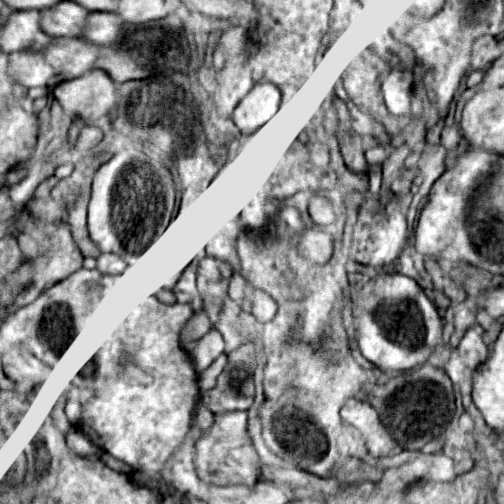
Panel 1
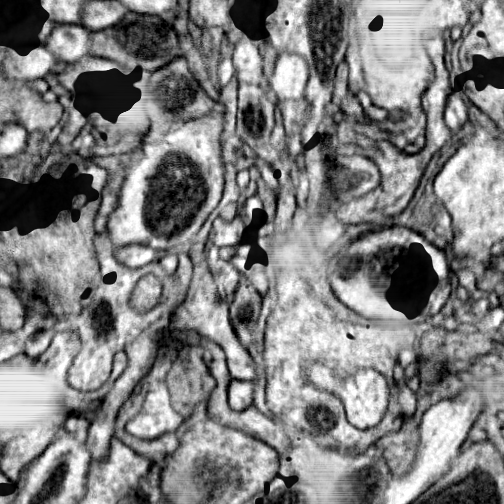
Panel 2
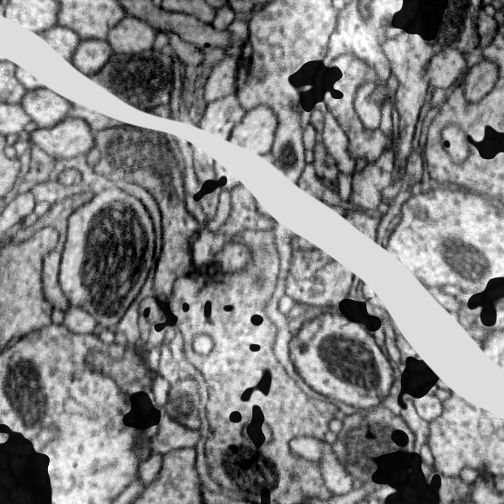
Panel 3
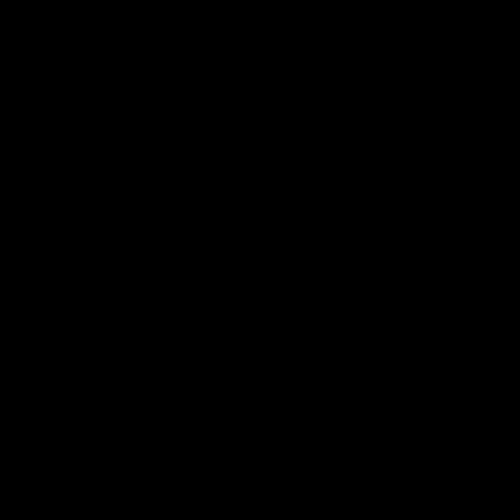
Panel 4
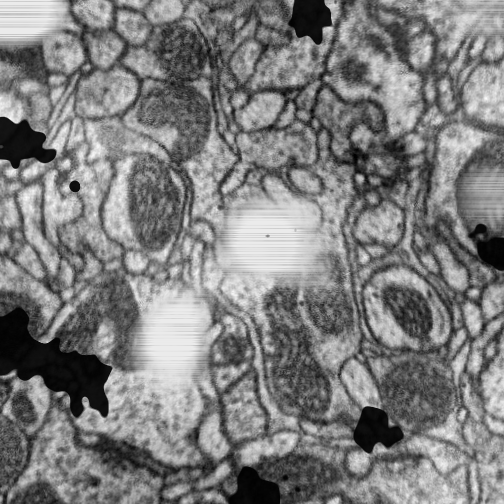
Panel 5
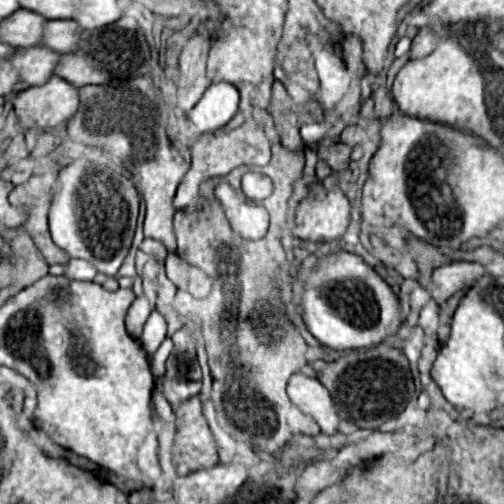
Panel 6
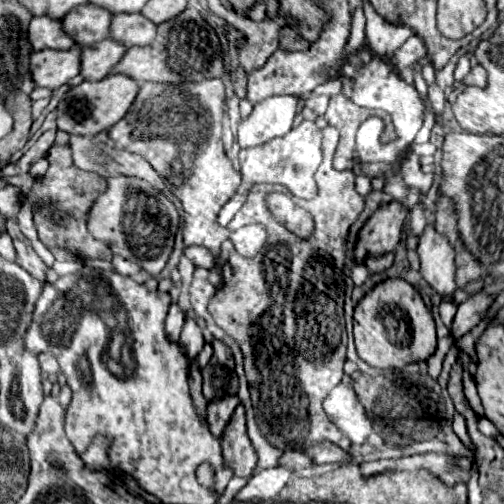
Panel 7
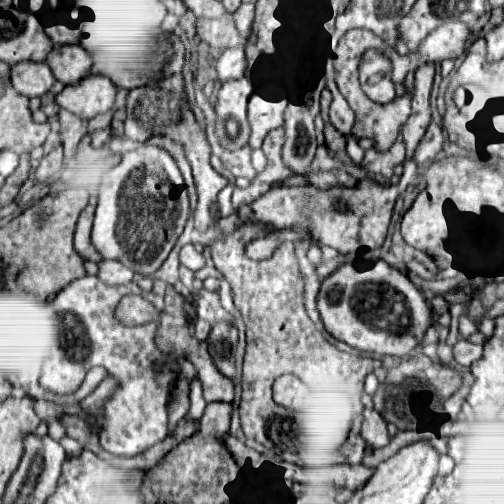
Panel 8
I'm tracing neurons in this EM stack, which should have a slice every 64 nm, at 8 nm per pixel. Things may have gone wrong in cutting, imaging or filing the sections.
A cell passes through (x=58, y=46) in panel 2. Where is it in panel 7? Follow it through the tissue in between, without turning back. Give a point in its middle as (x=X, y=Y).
(x=99, y=61)

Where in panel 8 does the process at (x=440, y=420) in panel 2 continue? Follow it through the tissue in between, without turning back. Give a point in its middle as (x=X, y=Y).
(x=399, y=486)

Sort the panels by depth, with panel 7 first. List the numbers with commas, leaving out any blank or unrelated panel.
7, 5, 6, 1, 3, 8, 2

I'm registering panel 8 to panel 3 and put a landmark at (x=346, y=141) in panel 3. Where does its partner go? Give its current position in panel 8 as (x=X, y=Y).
(x=357, y=118)

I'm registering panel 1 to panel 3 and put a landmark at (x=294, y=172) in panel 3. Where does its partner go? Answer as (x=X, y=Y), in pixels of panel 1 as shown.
(x=323, y=161)

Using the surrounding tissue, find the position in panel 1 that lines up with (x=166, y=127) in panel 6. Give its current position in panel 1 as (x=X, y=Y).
(x=206, y=125)

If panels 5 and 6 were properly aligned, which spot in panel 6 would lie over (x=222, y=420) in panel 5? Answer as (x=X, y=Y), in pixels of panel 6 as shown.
(x=178, y=443)

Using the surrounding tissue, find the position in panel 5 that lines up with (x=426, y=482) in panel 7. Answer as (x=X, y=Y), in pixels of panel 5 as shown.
(x=426, y=469)

